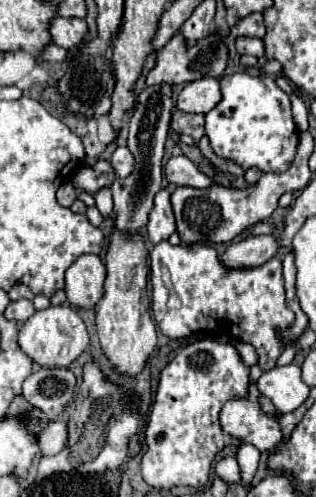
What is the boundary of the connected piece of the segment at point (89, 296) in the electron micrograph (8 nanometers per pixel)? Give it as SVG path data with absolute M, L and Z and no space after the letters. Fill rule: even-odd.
M97 254L79 256L65 272L65 294L73 306L95 308L103 294L105 266Z

